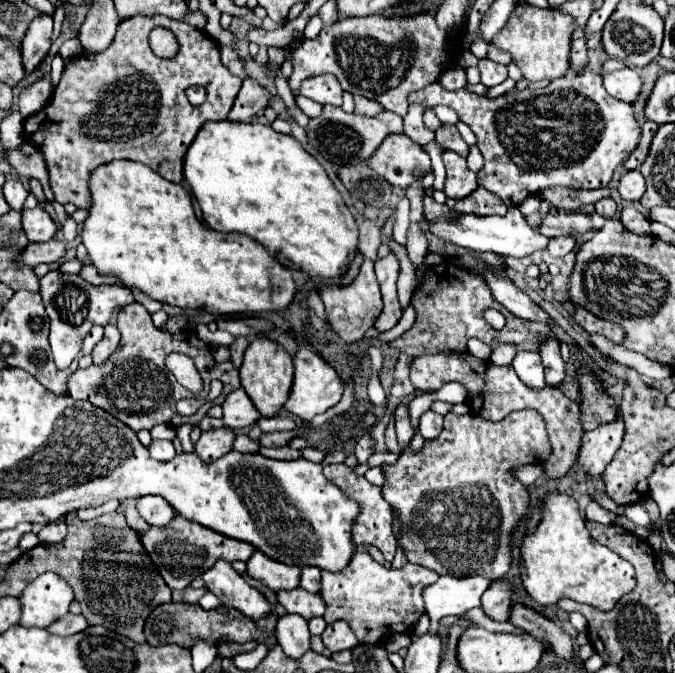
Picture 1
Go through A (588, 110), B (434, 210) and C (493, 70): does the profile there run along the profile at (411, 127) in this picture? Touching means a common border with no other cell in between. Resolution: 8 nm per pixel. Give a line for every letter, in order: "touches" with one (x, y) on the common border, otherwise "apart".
A: touches (418, 104)
B: apart
C: apart

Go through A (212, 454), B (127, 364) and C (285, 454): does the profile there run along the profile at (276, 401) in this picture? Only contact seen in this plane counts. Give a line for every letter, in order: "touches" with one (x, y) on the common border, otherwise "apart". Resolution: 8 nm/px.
A: apart
B: touches (239, 378)
C: apart

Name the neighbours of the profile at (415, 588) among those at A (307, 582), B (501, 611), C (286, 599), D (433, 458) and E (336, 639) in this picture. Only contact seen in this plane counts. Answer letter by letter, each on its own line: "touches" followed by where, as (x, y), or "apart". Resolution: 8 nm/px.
A: touches (320, 582)
B: apart
C: touches (325, 604)
D: touches (425, 566)
E: touches (349, 626)

